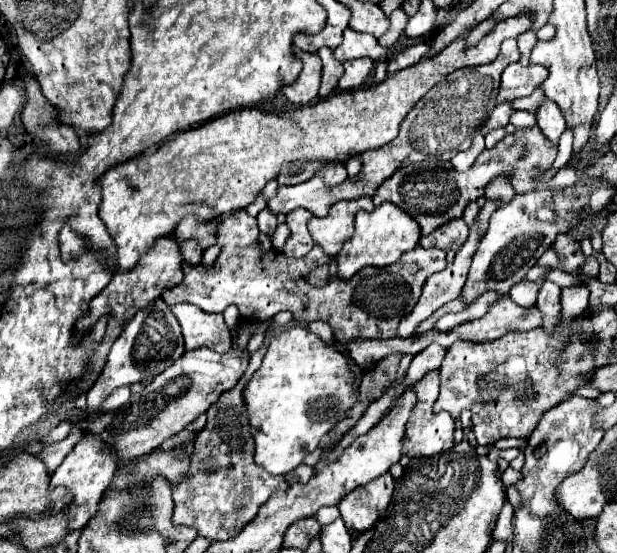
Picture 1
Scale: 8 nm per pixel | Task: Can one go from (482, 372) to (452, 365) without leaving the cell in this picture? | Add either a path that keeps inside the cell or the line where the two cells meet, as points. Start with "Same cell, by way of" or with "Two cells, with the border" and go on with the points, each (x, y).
Same cell, by way of (467, 367)

